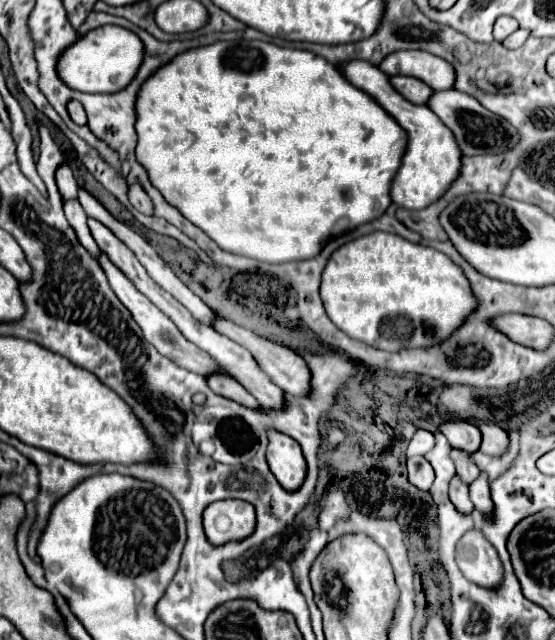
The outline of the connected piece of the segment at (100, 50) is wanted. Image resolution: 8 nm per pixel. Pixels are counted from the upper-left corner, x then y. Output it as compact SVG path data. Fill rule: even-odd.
M106 24L90 30L88 34L80 36L76 44L68 46L56 62L56 72L60 72L60 80L64 80L64 84L68 84L68 88L72 90L88 94L108 94L118 92L126 84L130 84L130 80L136 76L138 66L142 64L142 58L144 46L134 32L122 26Z

